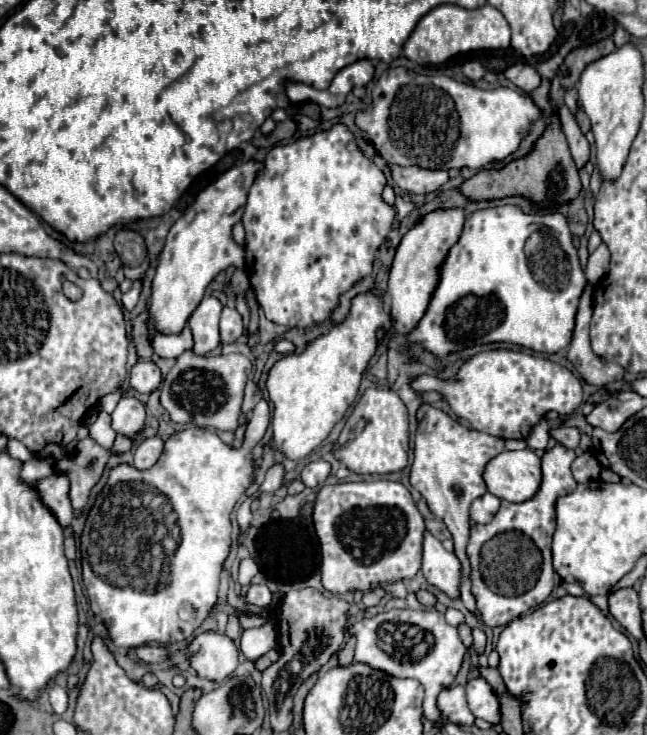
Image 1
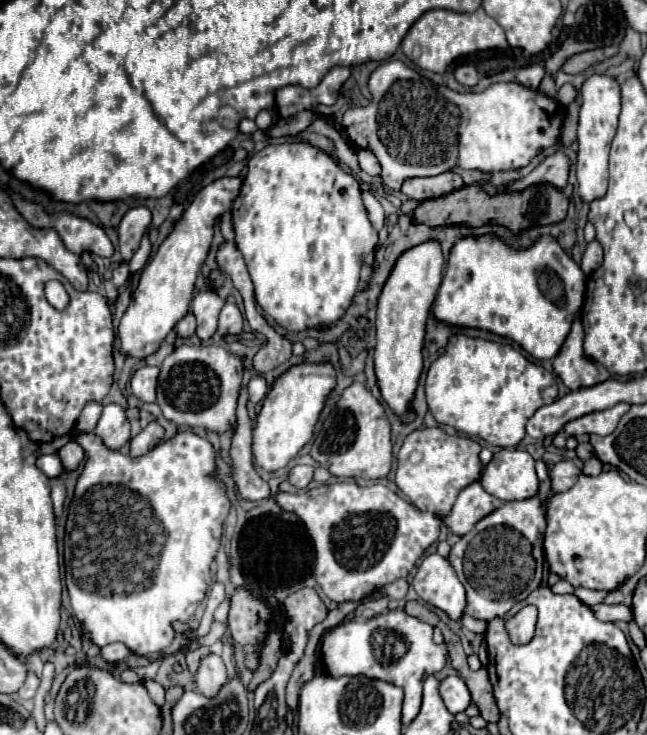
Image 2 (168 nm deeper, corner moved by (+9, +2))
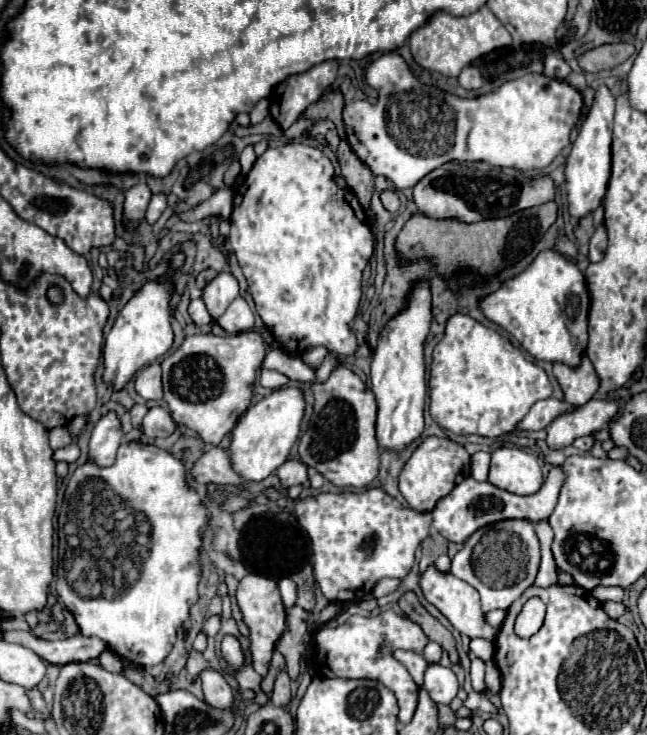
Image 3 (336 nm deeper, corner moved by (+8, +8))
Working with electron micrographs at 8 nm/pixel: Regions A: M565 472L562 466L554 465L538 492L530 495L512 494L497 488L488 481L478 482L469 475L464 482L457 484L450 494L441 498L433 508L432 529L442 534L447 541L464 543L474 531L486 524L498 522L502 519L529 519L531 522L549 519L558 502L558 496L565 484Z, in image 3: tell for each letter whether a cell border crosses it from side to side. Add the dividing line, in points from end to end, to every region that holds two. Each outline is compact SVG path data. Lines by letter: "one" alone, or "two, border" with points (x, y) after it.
A: one

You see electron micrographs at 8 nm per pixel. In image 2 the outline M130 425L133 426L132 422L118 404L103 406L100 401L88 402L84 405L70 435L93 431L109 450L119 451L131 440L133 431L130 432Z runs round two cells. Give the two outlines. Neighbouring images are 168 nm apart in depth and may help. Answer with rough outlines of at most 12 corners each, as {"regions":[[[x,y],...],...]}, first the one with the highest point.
{"regions":[[[100,401],[86,403],[70,435],[94,431],[102,412]],[[118,404],[103,406],[93,432],[109,450],[131,440],[133,426]]]}

